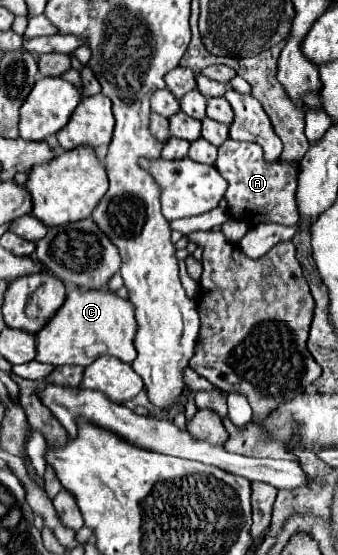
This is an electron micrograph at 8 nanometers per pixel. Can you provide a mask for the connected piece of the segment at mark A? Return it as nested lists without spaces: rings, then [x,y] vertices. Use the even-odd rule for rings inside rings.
[[[228,139],[218,149],[216,169],[228,181],[228,189],[224,199],[228,201],[228,215],[234,221],[242,221],[248,227],[260,223],[280,223],[280,225],[296,225],[296,181],[298,181],[298,163],[276,161],[266,163],[262,155],[262,147],[256,143],[234,141]]]

